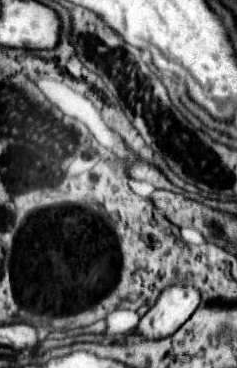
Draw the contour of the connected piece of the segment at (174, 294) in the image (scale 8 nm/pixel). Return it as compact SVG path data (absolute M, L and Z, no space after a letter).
M171 285L161 293L155 307L141 317L137 333L149 341L165 339L173 335L193 315L199 303L201 295L193 287Z

